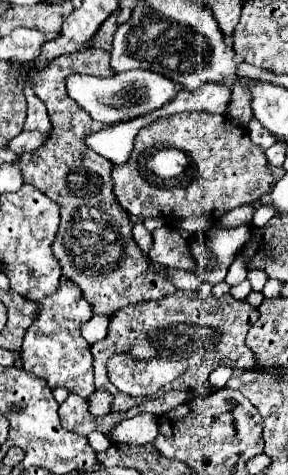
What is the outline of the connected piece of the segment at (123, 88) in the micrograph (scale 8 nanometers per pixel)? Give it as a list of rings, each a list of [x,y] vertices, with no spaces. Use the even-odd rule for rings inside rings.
[[[128,70],[112,78],[70,74],[70,78],[66,78],[66,90],[68,94],[82,94],[82,98],[92,98],[92,108],[88,110],[88,114],[92,114],[94,120],[104,124],[116,124],[164,106],[178,94],[180,86],[150,70]]]

